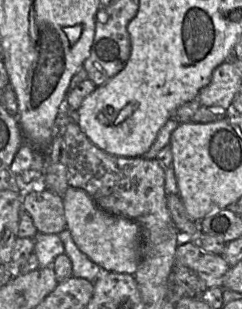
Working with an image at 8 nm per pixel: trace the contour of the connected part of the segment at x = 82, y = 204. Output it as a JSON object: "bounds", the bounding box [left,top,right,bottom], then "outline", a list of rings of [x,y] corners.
{"bounds":[62,186,142,275],"outline":[[[69,186],[62,198],[66,229],[81,252],[103,271],[134,275],[142,258],[141,226],[131,219],[105,212],[82,189]]]}

